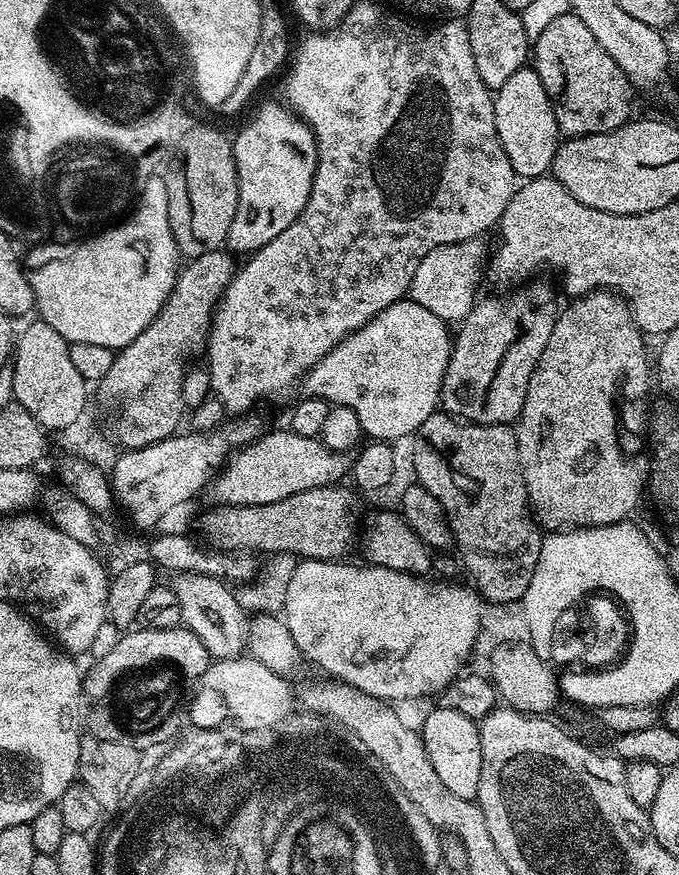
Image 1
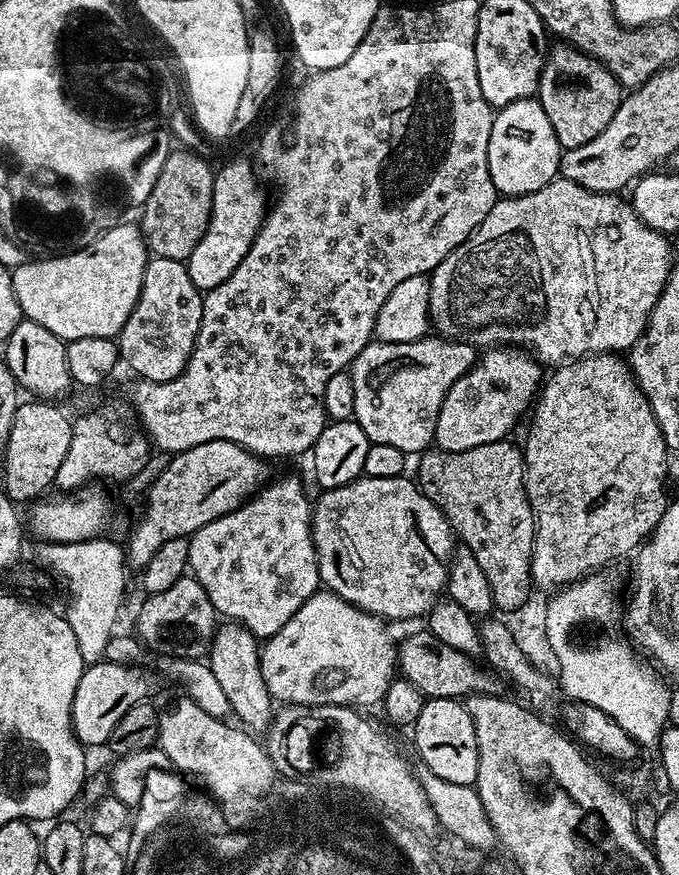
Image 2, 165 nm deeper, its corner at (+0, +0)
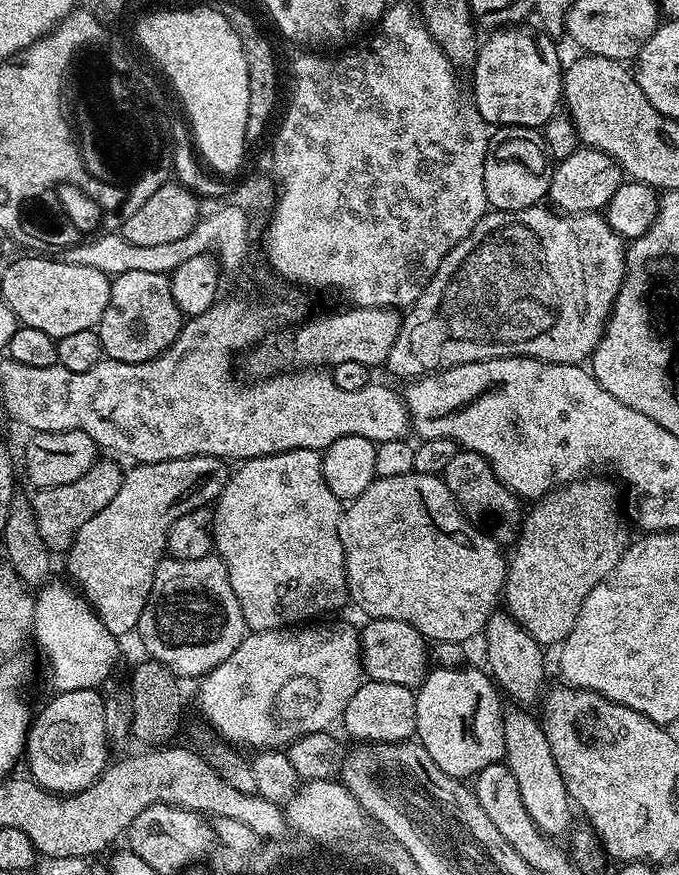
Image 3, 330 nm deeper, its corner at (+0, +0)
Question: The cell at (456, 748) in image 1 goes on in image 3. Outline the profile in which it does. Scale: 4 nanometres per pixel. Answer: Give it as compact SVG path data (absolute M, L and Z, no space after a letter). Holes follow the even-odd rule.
M433 667L416 692L416 736L418 742L434 758L438 770L464 782L476 777L486 766L504 760L504 713L500 708L501 693L487 671L476 668Z

